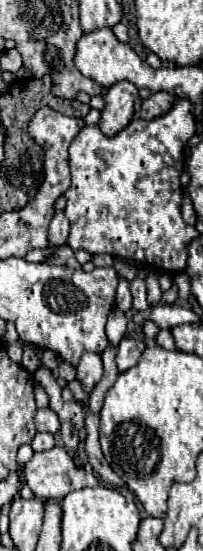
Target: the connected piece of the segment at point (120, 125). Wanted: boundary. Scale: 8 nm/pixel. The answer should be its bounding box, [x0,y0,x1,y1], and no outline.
[99,81,139,135]

